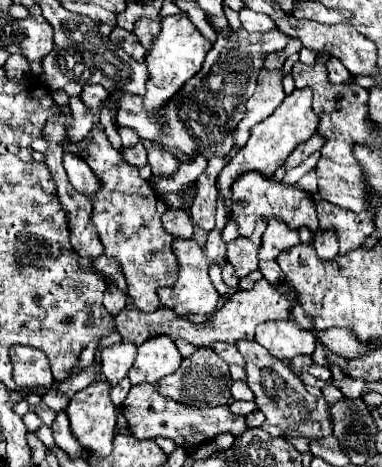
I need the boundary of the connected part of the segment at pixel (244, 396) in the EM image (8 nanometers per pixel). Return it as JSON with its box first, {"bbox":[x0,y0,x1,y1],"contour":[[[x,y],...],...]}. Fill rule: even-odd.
{"bbox":[232,380,252,400],"contour":[[[236,380],[232,384],[232,398],[234,400],[252,400],[252,392],[244,380]]]}

